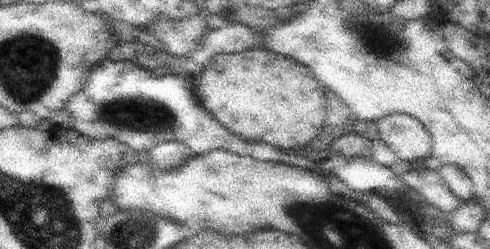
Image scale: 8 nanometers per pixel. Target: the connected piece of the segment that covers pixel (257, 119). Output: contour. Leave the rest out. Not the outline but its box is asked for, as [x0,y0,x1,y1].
[198,47,327,149]

